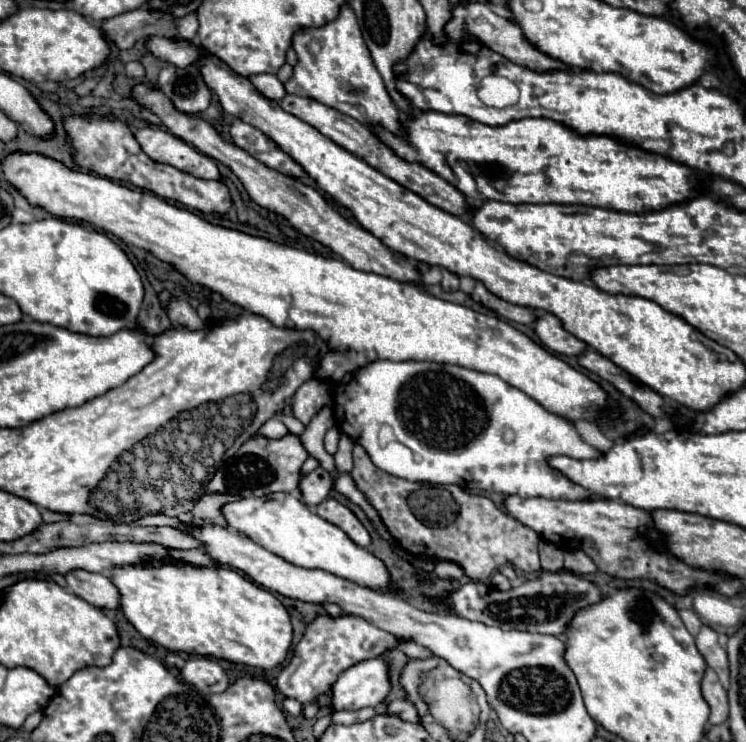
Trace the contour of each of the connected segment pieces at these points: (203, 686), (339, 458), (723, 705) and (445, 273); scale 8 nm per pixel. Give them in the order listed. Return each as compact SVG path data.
M208 657L188 659L180 675L200 693L222 693L228 687L228 677L224 669L218 665L218 661Z
M342 435L340 443L338 443L338 451L334 455L338 473L350 473L352 471L352 449L354 449L354 441L350 437Z
M706 669L706 675L702 679L702 695L708 701L712 713L710 713L710 723L712 725L720 725L728 719L728 695L724 691L724 687L718 681L718 675L714 673L714 669Z
M442 269L442 281L440 281L440 285L442 285L444 291L458 291L460 279L454 273L450 273L448 269Z

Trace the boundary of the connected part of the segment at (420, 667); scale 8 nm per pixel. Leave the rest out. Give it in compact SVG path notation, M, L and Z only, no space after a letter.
M428 657L428 659L410 659L406 665L404 665L404 671L400 675L400 685L406 693L406 697L412 701L412 705L422 711L422 703L420 703L420 693L418 693L418 685L420 685L420 673L430 669L430 667L436 667L436 657Z

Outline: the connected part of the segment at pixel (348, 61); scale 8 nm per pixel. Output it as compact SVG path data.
M344 5L338 19L318 29L304 29L294 35L294 51L298 53L298 63L294 75L284 83L288 93L320 101L362 125L382 125L390 133L398 133L400 113L392 103L384 81L374 67L370 51L362 39L354 11Z

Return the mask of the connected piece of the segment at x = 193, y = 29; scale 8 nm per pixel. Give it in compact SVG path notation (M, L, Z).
M190 13L182 19L178 19L178 39L188 39L188 41L194 41L196 39L196 33L198 33L198 17L196 13Z

